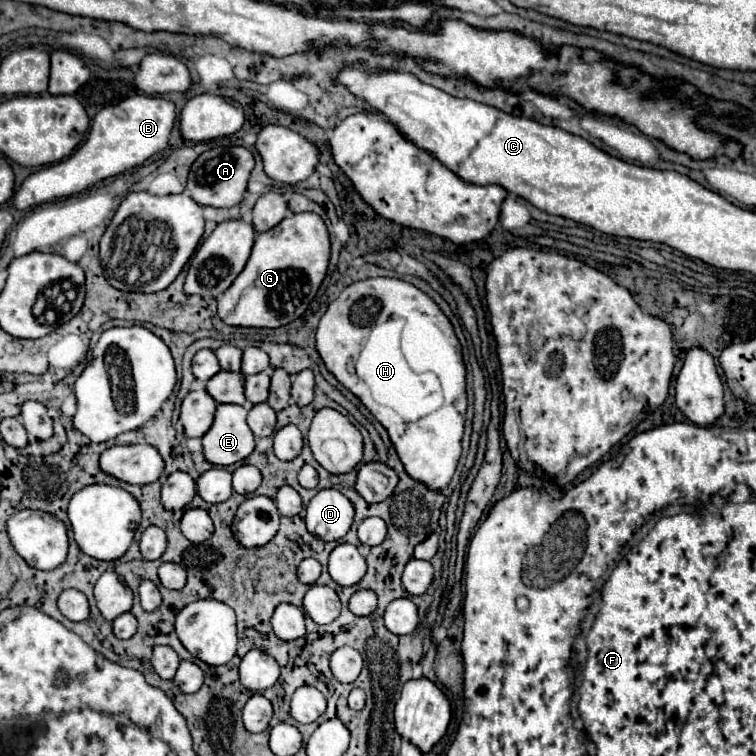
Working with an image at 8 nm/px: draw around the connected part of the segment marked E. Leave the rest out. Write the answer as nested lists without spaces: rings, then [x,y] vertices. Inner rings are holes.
[[[217,405],[215,421],[201,439],[205,459],[211,465],[227,467],[253,453],[255,439],[247,425],[247,413],[247,405]]]

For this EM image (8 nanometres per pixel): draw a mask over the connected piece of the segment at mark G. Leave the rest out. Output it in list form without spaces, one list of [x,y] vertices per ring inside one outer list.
[[[315,213],[287,215],[271,231],[257,233],[245,271],[241,271],[233,287],[219,297],[217,307],[221,321],[233,327],[269,327],[269,329],[295,321],[305,313],[311,299],[315,297],[321,281],[325,279],[327,265],[329,265],[329,233],[325,229],[323,219]]]

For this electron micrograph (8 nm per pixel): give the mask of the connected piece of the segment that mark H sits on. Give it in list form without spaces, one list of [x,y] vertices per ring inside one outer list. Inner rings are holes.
[[[365,279],[345,287],[327,307],[317,327],[315,347],[335,379],[359,397],[371,415],[387,429],[407,475],[427,485],[431,491],[443,491],[449,485],[461,457],[461,437],[467,409],[465,365],[461,349],[457,351],[451,327],[451,349],[445,351],[445,355],[451,355],[451,365],[441,367],[439,373],[415,373],[401,351],[401,331],[405,325],[401,311],[421,311],[425,319],[447,319],[433,299],[401,279]]]

